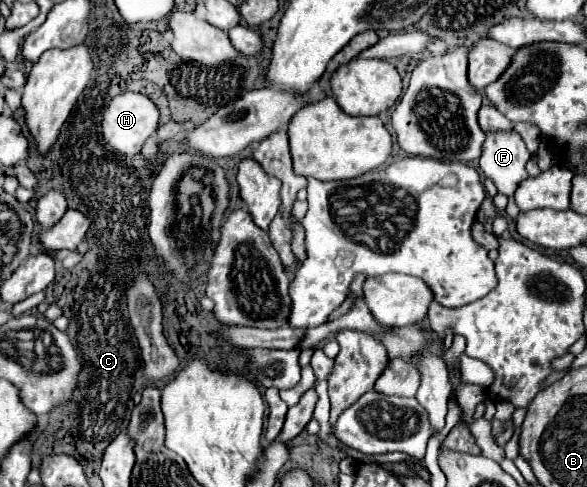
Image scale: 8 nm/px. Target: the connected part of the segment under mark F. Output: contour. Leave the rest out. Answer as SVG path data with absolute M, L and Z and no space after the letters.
M497 132L487 134L479 166L483 174L497 186L499 194L511 198L517 186L529 176L525 170L529 158L531 152L525 148L519 134Z

